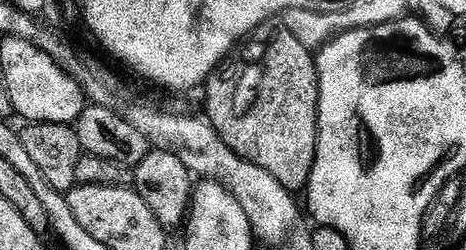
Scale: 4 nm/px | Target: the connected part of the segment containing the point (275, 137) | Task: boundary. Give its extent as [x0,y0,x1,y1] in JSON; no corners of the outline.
[203,31,317,194]

